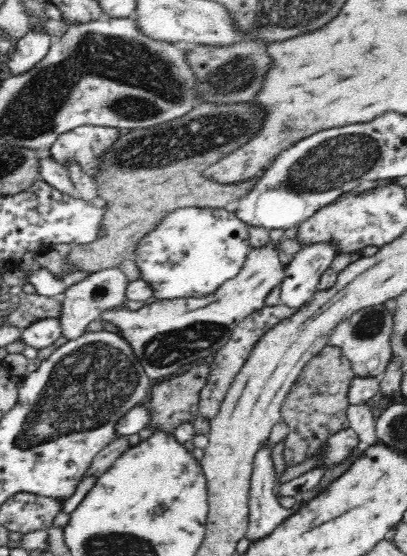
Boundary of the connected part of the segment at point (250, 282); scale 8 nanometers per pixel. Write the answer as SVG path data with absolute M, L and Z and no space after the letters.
M270 241L264 248L252 248L248 251L248 257L236 277L220 285L214 293L204 297L172 298L165 300L153 300L147 302L136 311L123 307L120 310L106 310L101 313L102 318L107 318L119 328L118 334L132 346L136 357L140 359L138 363L143 366L144 372L150 379L160 379L168 375L180 375L189 367L196 366L212 353L216 353L225 343L228 343L234 328L247 315L261 310L265 305L263 302L270 290L278 288L285 276L287 259L283 251Z

